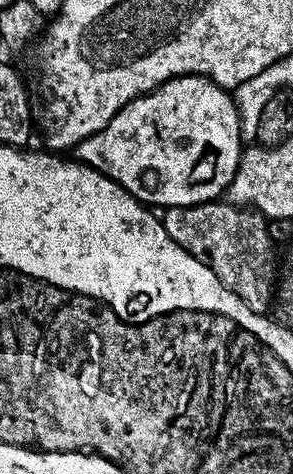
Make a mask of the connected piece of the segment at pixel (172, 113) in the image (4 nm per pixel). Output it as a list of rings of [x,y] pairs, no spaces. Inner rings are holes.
[[[174,76],[169,82],[165,82],[154,92],[146,92],[135,100],[130,100],[126,106],[118,112],[115,117],[107,123],[97,134],[79,141],[74,145],[73,156],[81,164],[87,164],[93,170],[113,178],[129,194],[133,194],[138,200],[143,201],[148,206],[160,204],[160,209],[176,208],[177,206],[189,206],[190,204],[205,204],[215,202],[226,193],[231,185],[231,179],[234,178],[236,170],[239,168],[239,157],[241,155],[241,137],[239,135],[239,110],[235,106],[232,93],[226,88],[217,86],[207,76]]]

